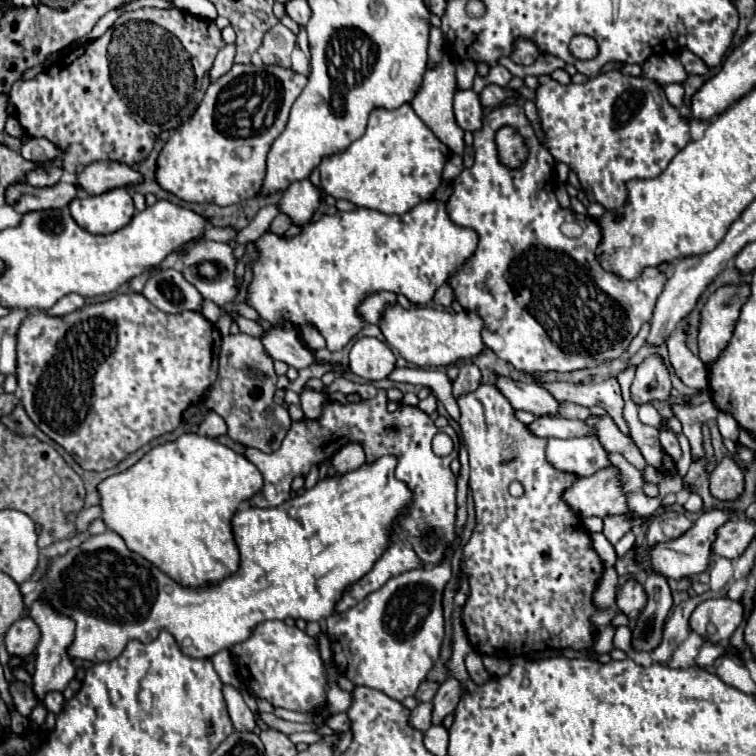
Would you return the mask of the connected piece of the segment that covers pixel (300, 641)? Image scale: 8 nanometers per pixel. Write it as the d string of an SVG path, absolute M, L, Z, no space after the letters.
M288 618L289 626L284 622L274 622L280 620L258 624L246 642L232 648L238 672L242 674L242 682L252 690L256 698L264 698L272 706L300 712L310 712L318 706L326 706L326 668L320 658L316 638L310 638L306 632L298 630L293 618Z

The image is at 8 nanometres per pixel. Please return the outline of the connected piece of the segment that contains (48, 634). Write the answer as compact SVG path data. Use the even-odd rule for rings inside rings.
M44 600L34 602L30 616L36 620L36 624L42 632L42 638L36 648L36 654L38 654L36 672L32 676L32 690L38 698L38 702L42 702L48 692L62 692L68 686L68 682L74 678L74 666L72 666L72 660L68 658L66 650L68 650L68 644L72 644L72 640L74 640L76 624L72 620L68 620L66 616L52 612L52 608L48 608L48 604L44 604Z

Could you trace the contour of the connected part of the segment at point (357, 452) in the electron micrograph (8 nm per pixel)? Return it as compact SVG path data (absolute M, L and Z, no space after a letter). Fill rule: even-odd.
M356 443L346 444L342 446L334 458L332 458L332 468L336 470L338 476L344 476L348 474L350 470L356 470L361 467L366 461L365 453L362 452L360 446L356 446Z

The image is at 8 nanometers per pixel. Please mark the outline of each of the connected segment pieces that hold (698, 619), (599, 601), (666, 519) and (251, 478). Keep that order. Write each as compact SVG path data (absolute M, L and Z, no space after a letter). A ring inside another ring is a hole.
M726 596L700 602L692 614L692 630L704 640L722 642L728 640L744 618L744 606L740 600L730 600Z
M606 564L602 576L600 576L598 584L596 584L596 590L594 590L594 604L596 604L598 610L612 608L614 598L616 598L616 588L618 588L616 570L614 570L612 564Z
M664 510L648 526L646 544L652 546L652 544L658 544L658 542L668 542L668 540L680 538L686 530L690 530L690 526L692 526L692 522L684 514L674 512L674 510Z
M186 432L172 442L154 446L134 466L102 480L98 484L98 494L104 524L120 534L132 552L140 552L140 556L156 564L180 584L202 586L206 582L220 582L236 572L240 554L234 544L230 518L236 508L260 492L260 488L262 474L250 460L214 438Z

